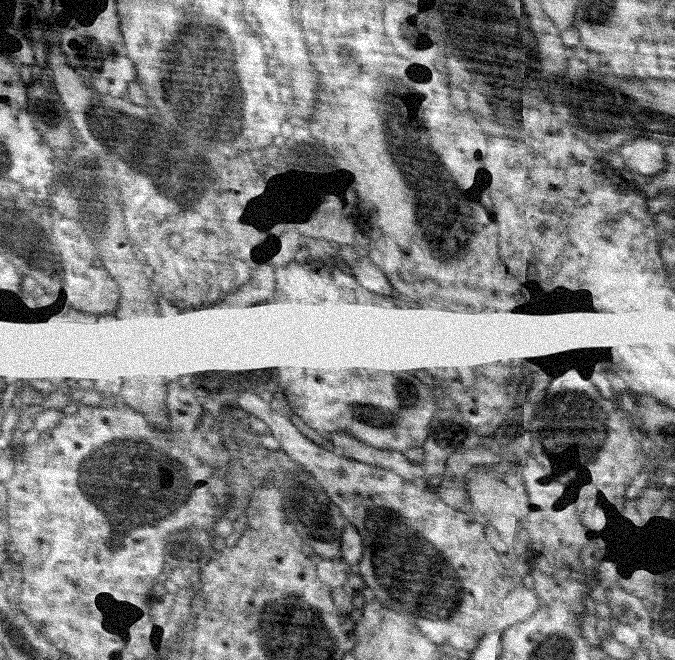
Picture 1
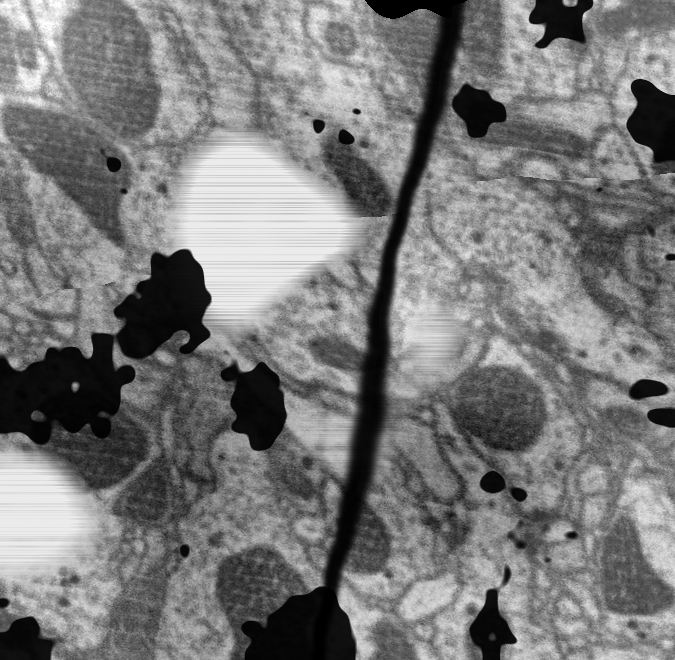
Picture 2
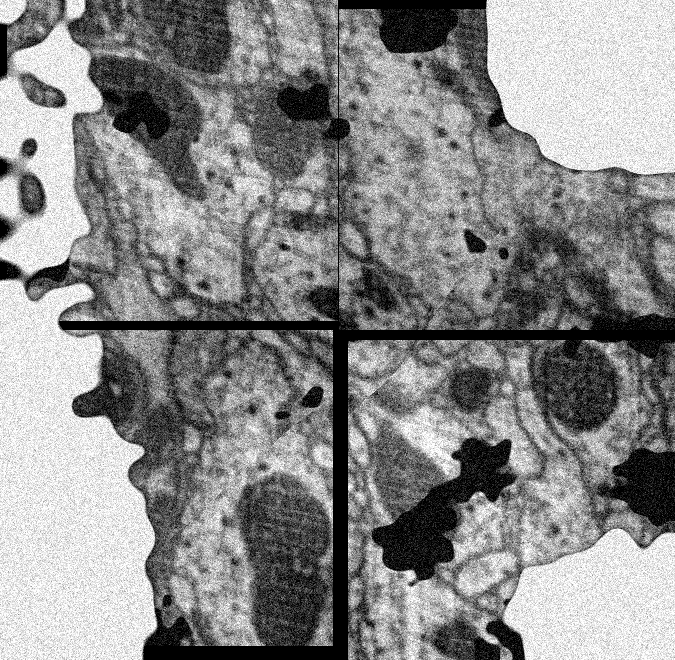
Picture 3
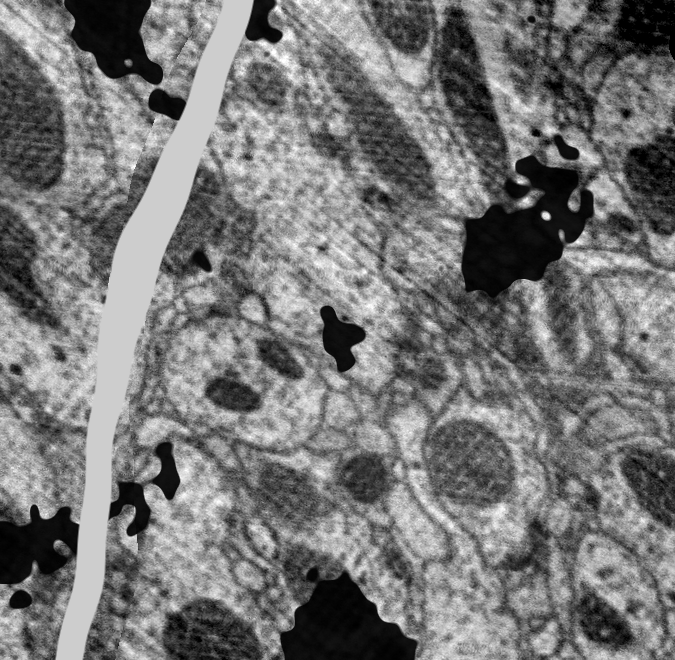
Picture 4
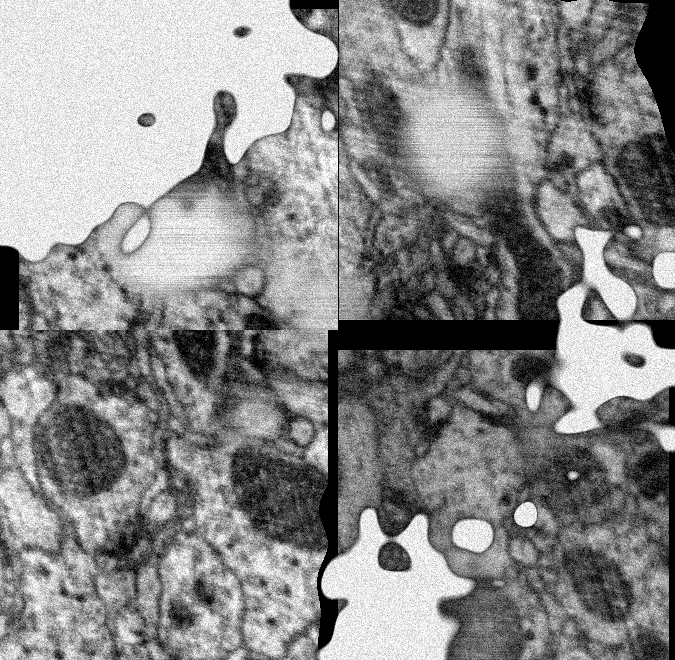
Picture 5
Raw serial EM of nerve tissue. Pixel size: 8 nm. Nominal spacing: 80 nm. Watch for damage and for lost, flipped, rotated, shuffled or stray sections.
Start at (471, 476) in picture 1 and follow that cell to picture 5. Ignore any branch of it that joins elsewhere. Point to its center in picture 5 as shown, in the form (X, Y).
(34, 526)

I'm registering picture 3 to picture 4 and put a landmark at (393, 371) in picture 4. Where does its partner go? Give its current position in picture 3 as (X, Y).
(503, 287)

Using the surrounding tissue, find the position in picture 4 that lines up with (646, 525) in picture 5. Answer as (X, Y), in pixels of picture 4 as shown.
(366, 531)

